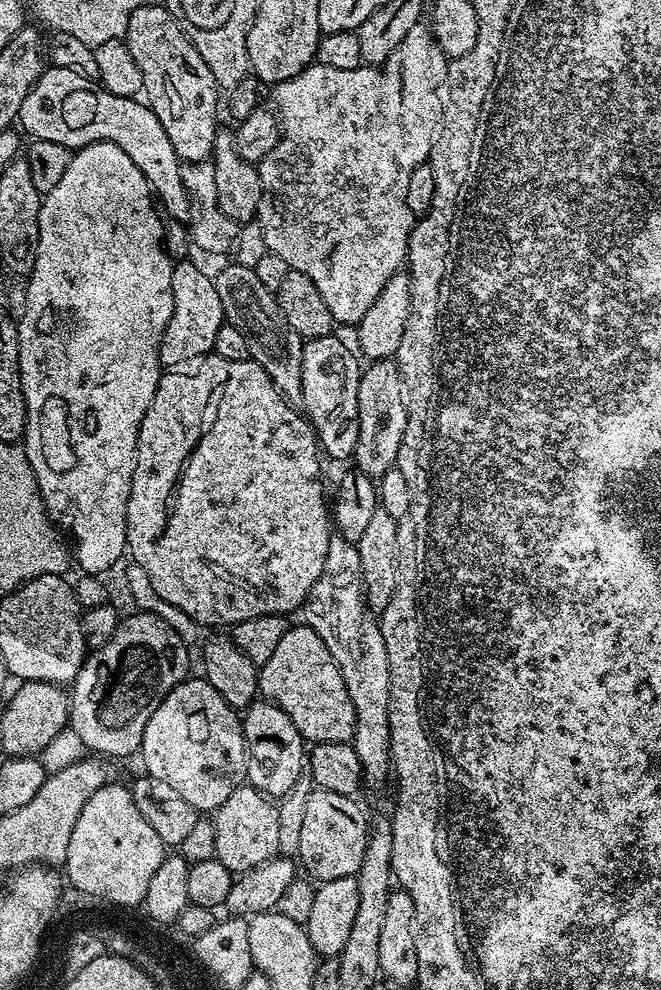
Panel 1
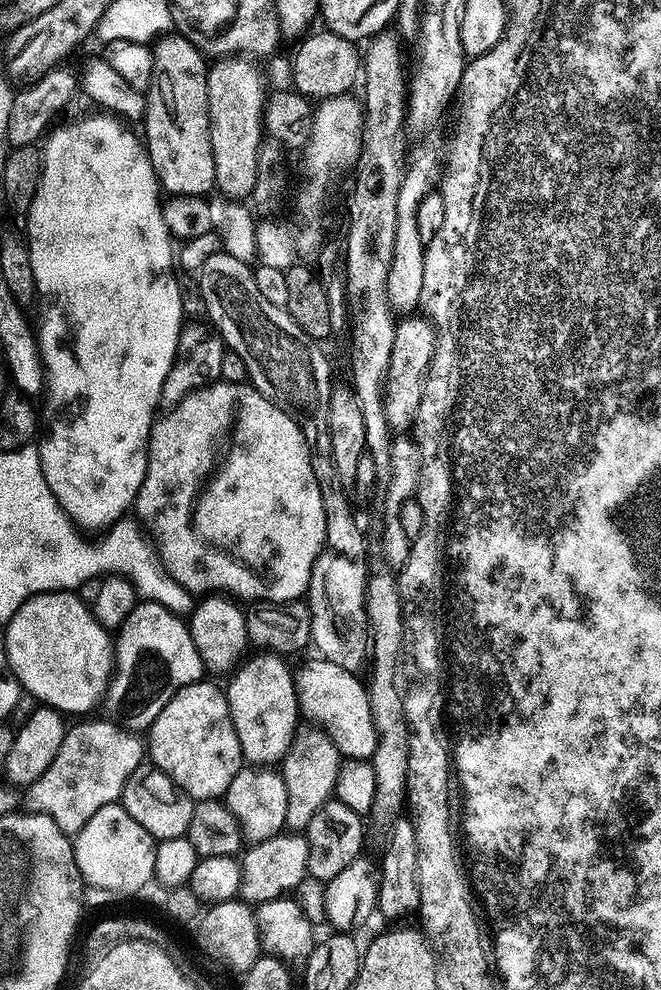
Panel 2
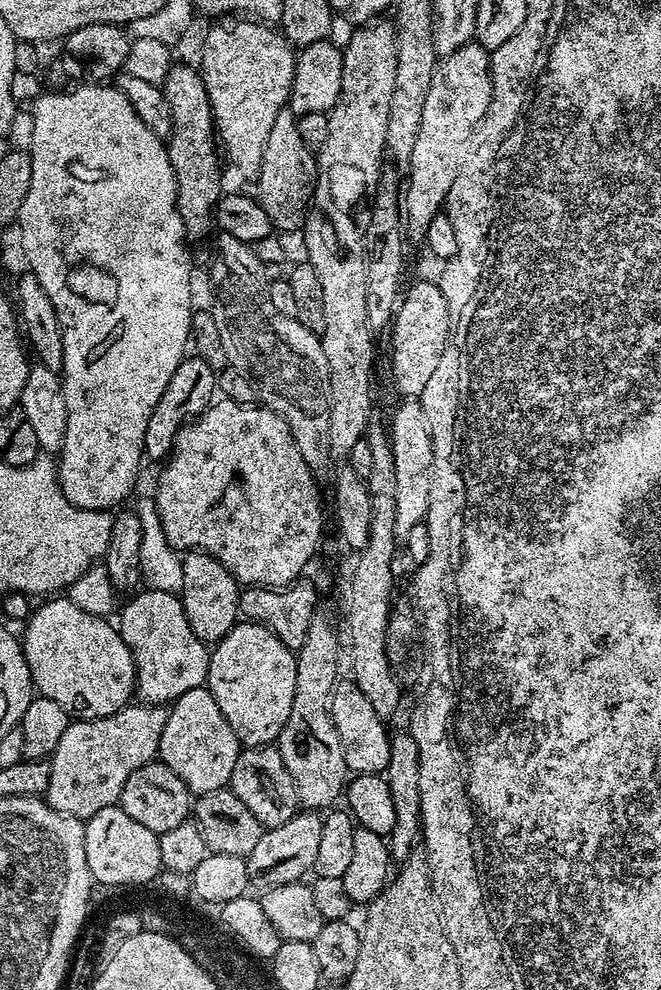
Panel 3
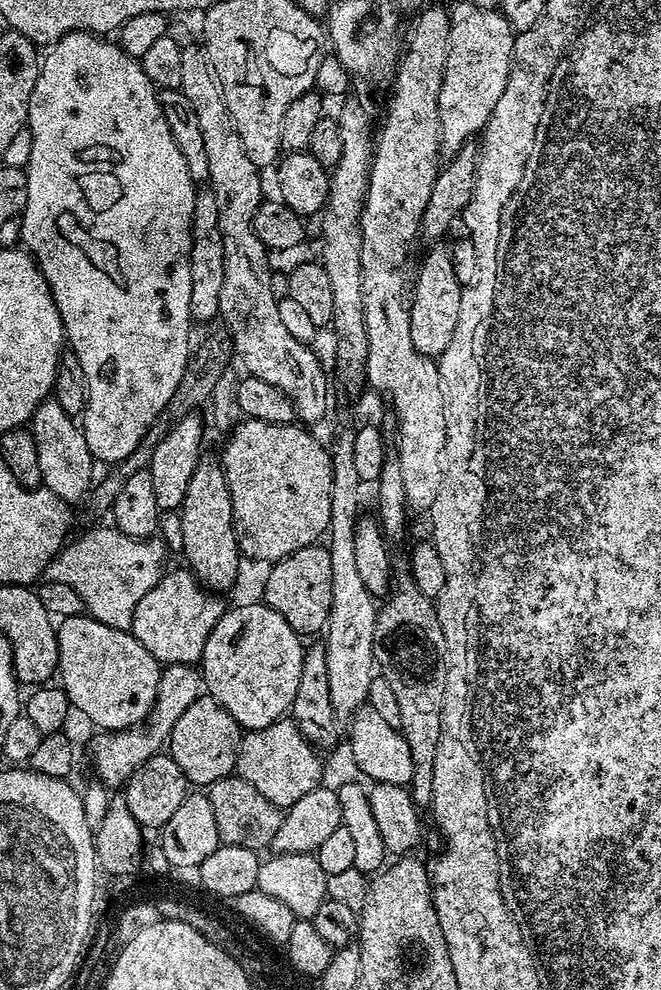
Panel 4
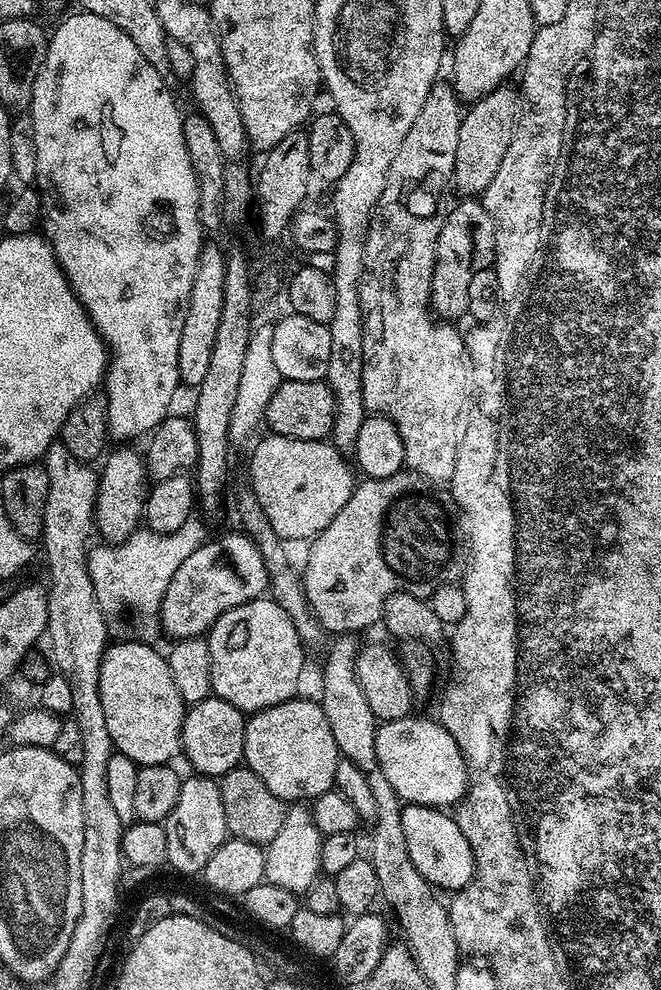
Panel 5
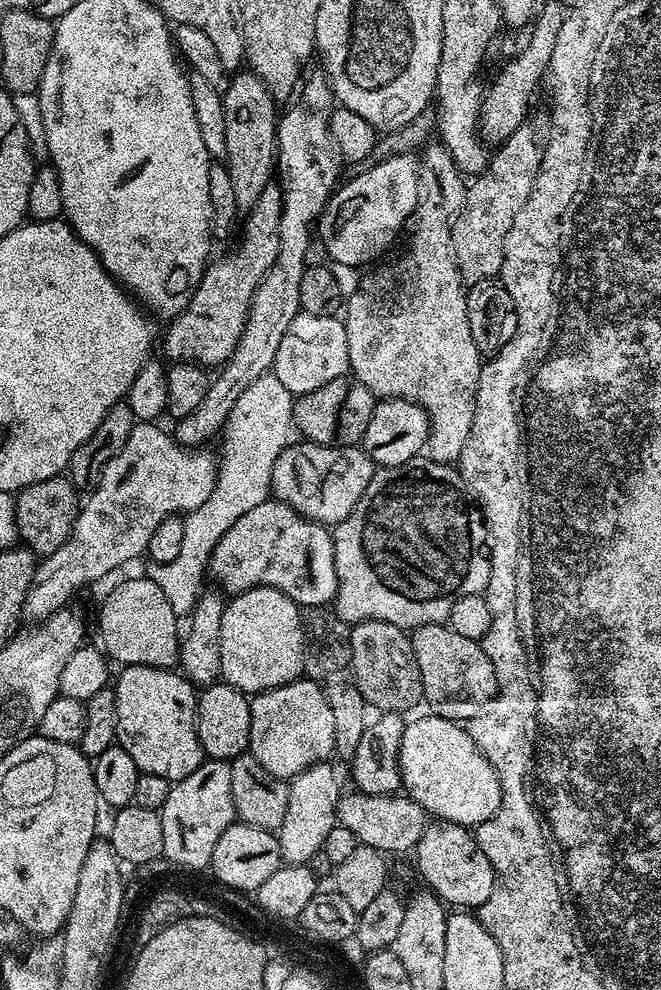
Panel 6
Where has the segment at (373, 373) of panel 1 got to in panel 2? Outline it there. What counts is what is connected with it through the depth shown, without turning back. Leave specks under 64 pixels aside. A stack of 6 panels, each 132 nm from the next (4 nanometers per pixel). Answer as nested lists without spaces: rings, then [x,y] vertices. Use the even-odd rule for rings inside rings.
[[[412,314],[401,319],[394,334],[394,350],[390,354],[390,366],[384,372],[384,421],[396,434],[404,434],[415,425],[418,406],[422,402],[424,377],[432,361],[436,334],[431,323],[423,315]]]

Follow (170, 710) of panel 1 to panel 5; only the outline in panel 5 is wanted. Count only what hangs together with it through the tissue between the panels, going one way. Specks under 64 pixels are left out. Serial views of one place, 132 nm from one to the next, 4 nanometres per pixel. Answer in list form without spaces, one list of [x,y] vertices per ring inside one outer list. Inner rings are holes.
[[[207,696],[202,702],[191,705],[184,713],[180,735],[183,759],[192,763],[191,771],[202,776],[219,778],[230,770],[241,767],[244,759],[245,713],[239,712],[230,702],[217,696]]]

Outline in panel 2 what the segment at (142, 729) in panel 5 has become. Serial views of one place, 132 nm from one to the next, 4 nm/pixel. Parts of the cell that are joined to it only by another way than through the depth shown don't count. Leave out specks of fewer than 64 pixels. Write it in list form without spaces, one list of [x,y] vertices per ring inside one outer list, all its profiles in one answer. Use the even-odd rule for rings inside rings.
[[[75,591],[32,596],[3,628],[8,668],[27,695],[61,714],[97,707],[114,671],[114,644],[109,629],[92,617],[91,607]]]

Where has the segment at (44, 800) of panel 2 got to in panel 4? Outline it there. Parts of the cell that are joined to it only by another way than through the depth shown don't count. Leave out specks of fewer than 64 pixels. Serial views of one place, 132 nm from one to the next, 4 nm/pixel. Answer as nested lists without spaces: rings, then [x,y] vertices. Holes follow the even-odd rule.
[[[170,664],[161,671],[160,689],[156,695],[154,706],[150,710],[143,726],[123,728],[120,732],[101,731],[100,737],[92,744],[92,768],[97,772],[99,783],[109,790],[119,789],[127,784],[138,766],[142,766],[157,755],[174,730],[174,722],[182,718],[182,713],[202,694],[202,672],[191,664]]]

